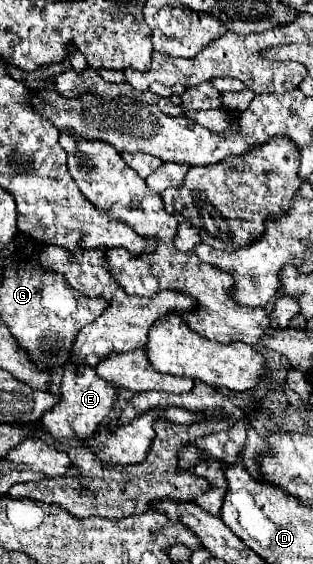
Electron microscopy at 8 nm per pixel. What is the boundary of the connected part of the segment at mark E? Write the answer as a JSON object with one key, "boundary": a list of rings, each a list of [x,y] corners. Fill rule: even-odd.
{"boundary":[[[65,365],[63,381],[61,381],[61,397],[65,397],[67,401],[57,403],[51,411],[47,411],[41,417],[41,427],[57,443],[63,443],[65,439],[89,439],[91,435],[95,435],[101,421],[109,415],[117,393],[115,393],[115,387],[107,385],[107,381],[97,379],[97,375],[91,367],[87,367],[87,365]]]}

